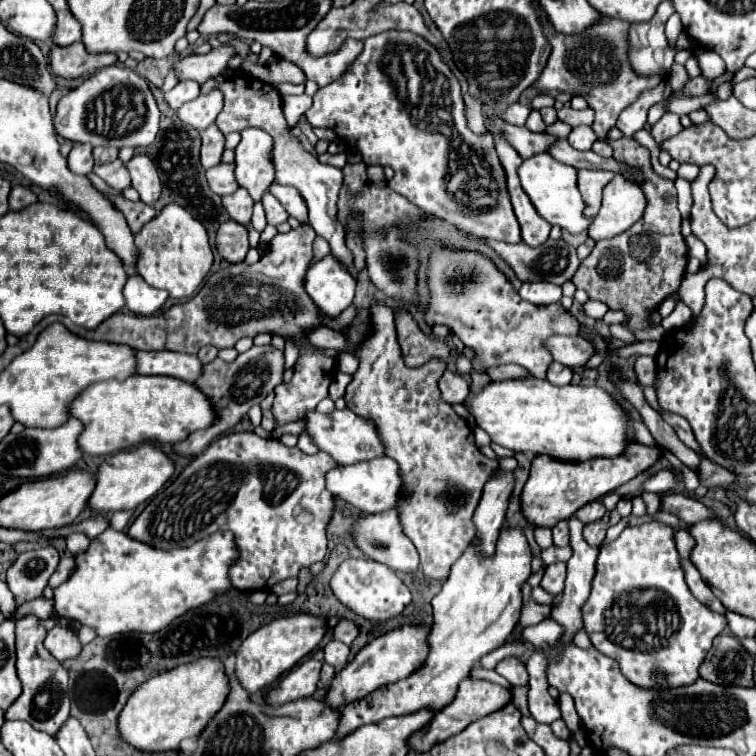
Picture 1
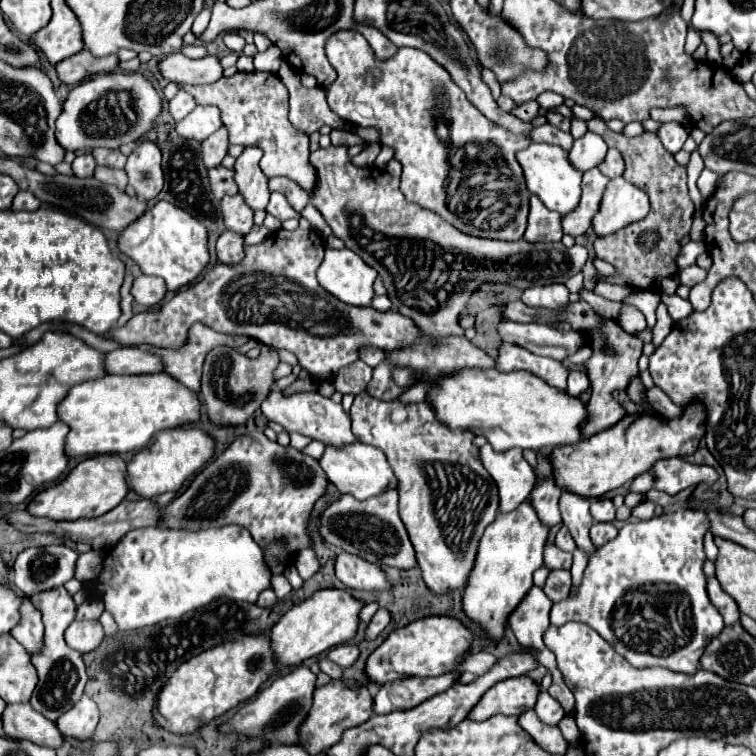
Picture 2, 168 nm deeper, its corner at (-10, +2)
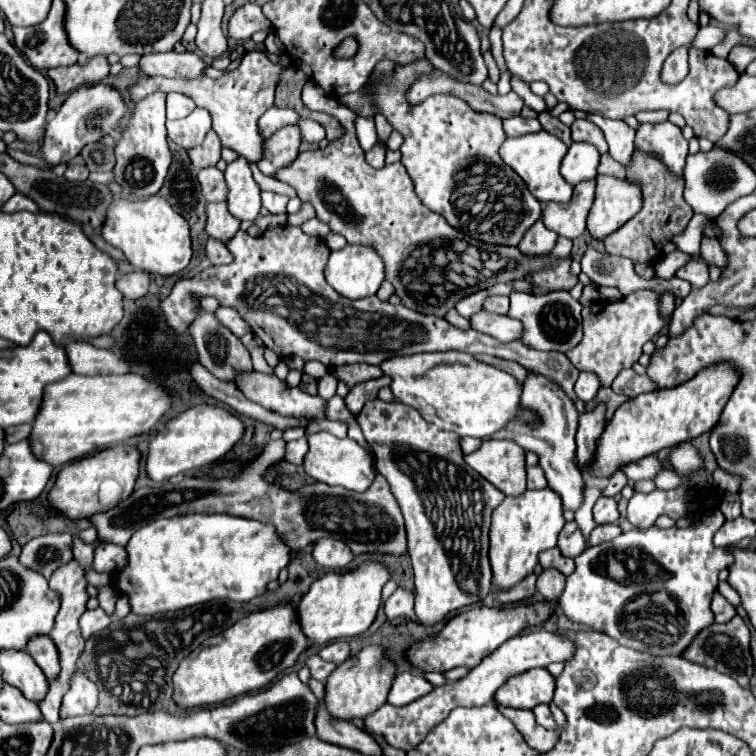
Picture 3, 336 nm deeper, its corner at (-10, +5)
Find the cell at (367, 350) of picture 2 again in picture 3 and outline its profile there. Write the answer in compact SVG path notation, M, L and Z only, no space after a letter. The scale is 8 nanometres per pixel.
M464 351L418 353L410 357L386 359L380 369L392 379L390 389L394 399L414 407L428 423L434 423L442 431L482 439L504 429L516 415L530 425L536 425L536 417L530 411L520 409L522 389L516 387L516 379Z

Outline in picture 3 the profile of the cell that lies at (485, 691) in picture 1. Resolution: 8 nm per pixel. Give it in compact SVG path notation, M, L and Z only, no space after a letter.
M530 669L524 671L504 683L496 693L496 701L504 703L504 707L516 709L532 709L540 703L552 703L556 679L548 669Z

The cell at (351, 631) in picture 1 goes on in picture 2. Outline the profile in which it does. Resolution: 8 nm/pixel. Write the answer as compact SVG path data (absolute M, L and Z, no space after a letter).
M378 608L378 612L372 616L370 624L366 626L366 638L368 638L368 640L374 640L374 638L388 626L388 622L390 622L388 610L386 610L386 608Z

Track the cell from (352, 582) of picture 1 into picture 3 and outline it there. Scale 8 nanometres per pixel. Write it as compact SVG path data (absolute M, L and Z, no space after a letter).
M324 537L318 539L312 547L314 561L326 569L342 569L352 561L352 551L348 551L348 545L336 539Z

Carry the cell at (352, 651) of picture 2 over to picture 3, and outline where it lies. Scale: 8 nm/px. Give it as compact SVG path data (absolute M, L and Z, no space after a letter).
M334 641L334 643L328 643L324 645L318 655L324 659L324 661L332 661L336 665L344 663L348 657L350 657L350 647L346 641Z

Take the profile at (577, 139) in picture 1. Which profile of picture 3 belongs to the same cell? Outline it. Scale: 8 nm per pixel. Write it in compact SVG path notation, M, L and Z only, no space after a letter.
M572 143L564 161L562 161L560 173L570 185L578 185L582 181L588 181L588 179L596 177L598 161L600 161L600 153L594 145Z

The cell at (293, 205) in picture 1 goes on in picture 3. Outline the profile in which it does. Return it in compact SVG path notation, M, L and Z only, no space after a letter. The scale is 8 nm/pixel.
M296 125L282 127L270 139L264 141L262 159L256 165L264 175L272 177L280 167L296 159L298 147L300 147L300 133L296 131Z

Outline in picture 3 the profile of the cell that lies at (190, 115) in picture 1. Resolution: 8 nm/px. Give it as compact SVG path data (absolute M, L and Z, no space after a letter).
M196 107L192 115L178 119L178 121L166 121L168 139L174 141L182 149L192 149L200 145L206 137L206 133L212 129L212 117L208 111Z

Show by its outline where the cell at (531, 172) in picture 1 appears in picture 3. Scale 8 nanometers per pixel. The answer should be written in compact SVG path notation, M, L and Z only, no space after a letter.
M538 131L538 133L528 133L528 135L506 139L500 147L500 157L508 167L512 167L524 179L530 193L540 203L548 203L548 201L566 203L572 197L572 189L574 189L560 175L560 163L564 159L566 151L568 151L568 147L558 137L554 137L546 131Z

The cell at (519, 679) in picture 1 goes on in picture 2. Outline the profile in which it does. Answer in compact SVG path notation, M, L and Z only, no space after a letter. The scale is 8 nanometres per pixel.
M479 652L469 655L462 662L459 669L460 671L467 671L480 676L490 670L497 662L497 658L487 652Z

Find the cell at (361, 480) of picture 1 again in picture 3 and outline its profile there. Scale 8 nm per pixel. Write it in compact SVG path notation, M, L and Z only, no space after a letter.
M326 431L308 435L308 453L304 455L304 471L320 483L340 485L340 487L346 487L352 491L364 491L366 487L370 487L370 483L376 477L374 469L372 469L372 455L366 453L366 449L362 449L350 437L338 439Z

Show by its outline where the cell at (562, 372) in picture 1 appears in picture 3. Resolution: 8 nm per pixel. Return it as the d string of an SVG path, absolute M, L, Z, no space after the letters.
M580 373L578 381L576 381L576 395L582 399L582 401L592 401L600 389L600 381L596 379L596 375L592 373Z

